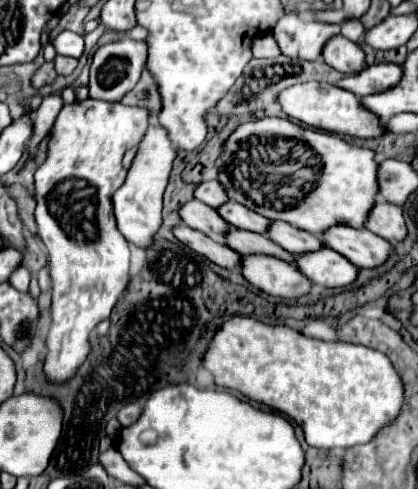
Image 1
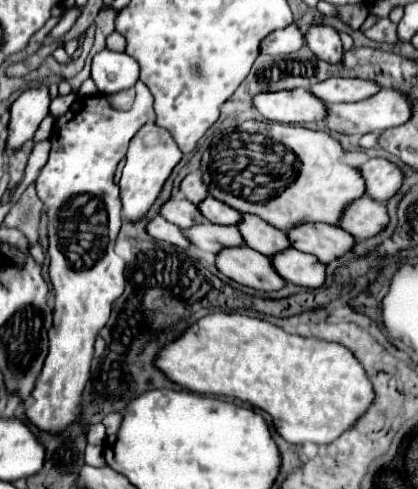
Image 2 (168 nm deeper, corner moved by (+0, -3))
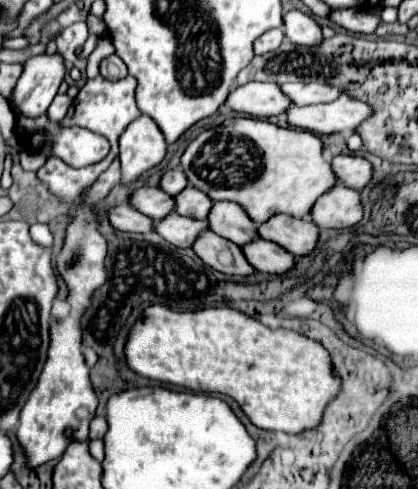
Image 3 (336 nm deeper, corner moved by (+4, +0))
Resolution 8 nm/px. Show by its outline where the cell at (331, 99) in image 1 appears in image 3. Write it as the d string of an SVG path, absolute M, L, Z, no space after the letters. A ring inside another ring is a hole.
M245 83L229 93L225 101L233 111L247 113L251 117L275 117L283 115L291 107L291 99L275 83Z

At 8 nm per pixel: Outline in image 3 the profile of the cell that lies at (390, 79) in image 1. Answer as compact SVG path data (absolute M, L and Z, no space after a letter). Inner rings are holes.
M287 83L287 85L281 85L281 89L299 107L313 105L313 103L331 103L339 95L343 95L339 87L329 83Z

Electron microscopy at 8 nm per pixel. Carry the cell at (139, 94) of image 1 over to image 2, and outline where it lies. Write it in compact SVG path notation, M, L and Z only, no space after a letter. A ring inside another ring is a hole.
M123 90L119 94L109 94L107 98L109 98L109 102L111 102L113 108L117 108L117 110L129 110L131 104L133 104L133 94L135 94L133 90Z

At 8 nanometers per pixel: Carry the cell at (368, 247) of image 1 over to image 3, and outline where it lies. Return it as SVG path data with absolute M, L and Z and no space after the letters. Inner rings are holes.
M277 215L259 225L259 235L285 247L297 257L311 255L319 241L319 227L311 219L295 219L291 215Z

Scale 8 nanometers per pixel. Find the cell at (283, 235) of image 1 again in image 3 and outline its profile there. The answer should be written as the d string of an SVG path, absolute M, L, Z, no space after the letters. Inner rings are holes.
M227 201L215 203L207 221L209 221L211 231L215 231L217 235L221 235L241 247L251 241L261 239L259 231L257 231L257 223L251 221L251 217L247 217L245 209L241 209L237 203L227 203Z

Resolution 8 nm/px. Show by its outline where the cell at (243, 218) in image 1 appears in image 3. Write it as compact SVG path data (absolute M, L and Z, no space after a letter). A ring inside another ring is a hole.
M187 187L175 199L177 199L177 209L175 211L179 215L191 217L191 219L207 219L207 213L211 211L211 205L213 205L213 201L195 187Z

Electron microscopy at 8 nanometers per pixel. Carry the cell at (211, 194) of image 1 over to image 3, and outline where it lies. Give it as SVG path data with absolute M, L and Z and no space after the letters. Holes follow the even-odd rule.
M169 169L161 179L161 189L173 197L179 195L187 185L189 185L189 181L181 169Z

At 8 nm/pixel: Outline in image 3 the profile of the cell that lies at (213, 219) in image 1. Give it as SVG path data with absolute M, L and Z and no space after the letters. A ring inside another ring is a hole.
M143 187L133 193L131 205L151 217L153 221L159 221L167 217L171 211L175 211L175 197L167 195L163 189L155 187Z

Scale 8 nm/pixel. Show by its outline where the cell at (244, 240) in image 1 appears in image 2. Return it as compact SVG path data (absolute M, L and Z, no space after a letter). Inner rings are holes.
M211 222L191 226L189 230L185 230L185 236L191 242L191 246L195 246L197 250L213 252L213 254L217 254L227 246L243 244L243 238L239 236L237 226L217 226Z

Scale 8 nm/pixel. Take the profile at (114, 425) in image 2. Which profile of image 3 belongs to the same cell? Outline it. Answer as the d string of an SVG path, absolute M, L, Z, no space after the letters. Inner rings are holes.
M95 417L93 421L91 421L91 433L89 433L89 437L91 439L103 439L105 437L105 433L107 433L107 419L105 417Z

